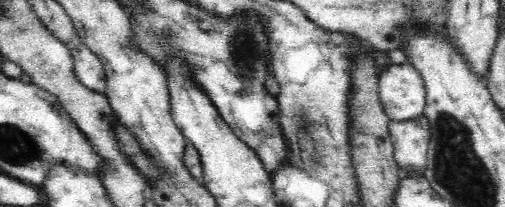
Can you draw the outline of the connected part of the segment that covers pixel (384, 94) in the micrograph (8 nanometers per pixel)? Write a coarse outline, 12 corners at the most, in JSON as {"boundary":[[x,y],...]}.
{"boundary":[[408,62],[379,76],[379,101],[389,120],[424,114],[426,88]]}

